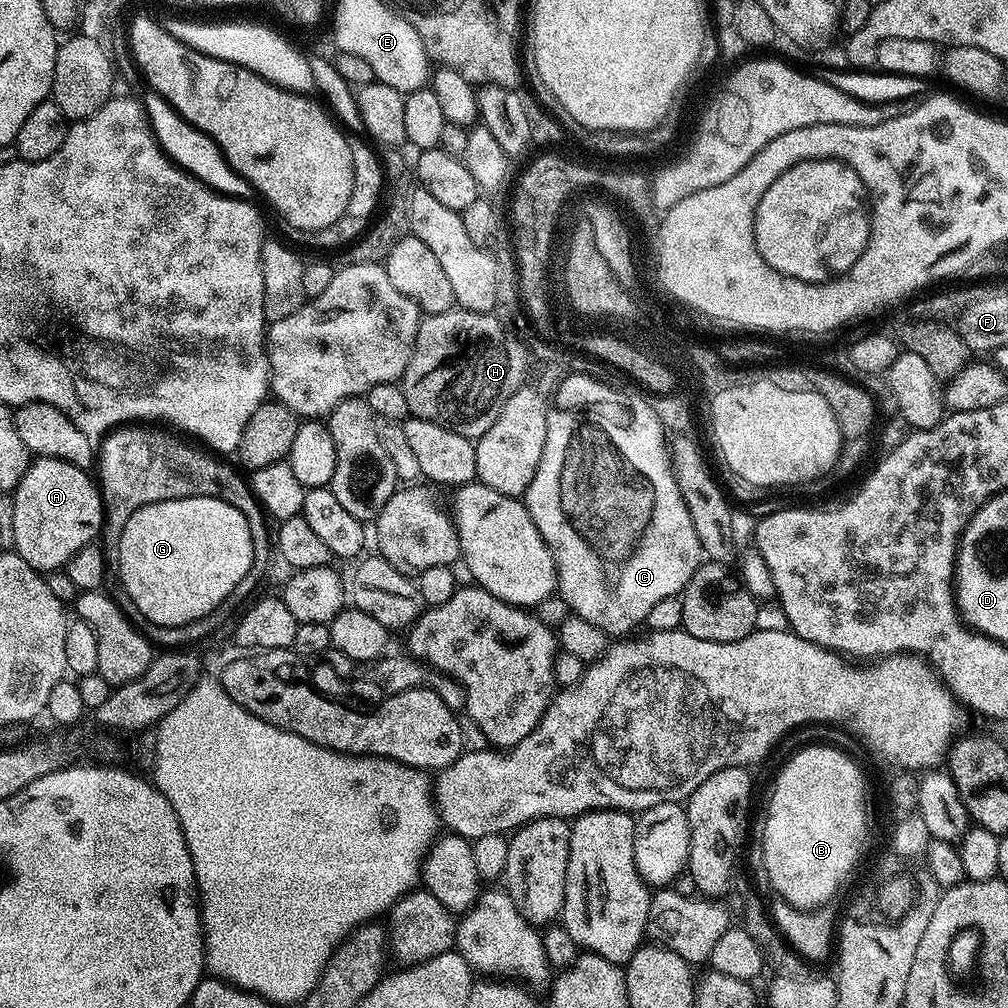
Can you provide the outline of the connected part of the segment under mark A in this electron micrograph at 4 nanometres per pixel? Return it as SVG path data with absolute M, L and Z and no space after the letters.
M36 458L31 461L20 485L12 496L14 502L14 551L41 574L63 569L71 556L82 546L93 543L101 535L104 523L104 504L100 500L97 481L88 477L83 468L61 460Z

